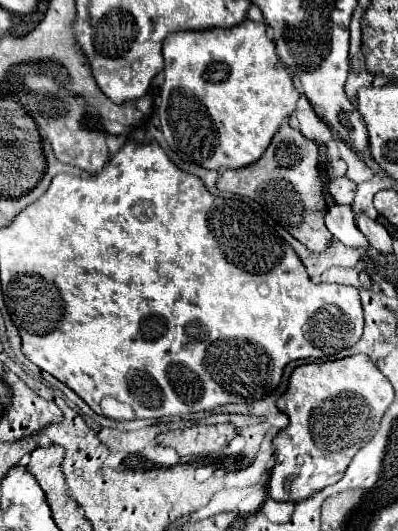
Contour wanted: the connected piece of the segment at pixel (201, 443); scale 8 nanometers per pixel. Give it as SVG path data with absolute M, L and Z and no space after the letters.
M193 425L187 429L175 429L157 435L157 443L175 449L185 455L209 455L223 449L235 437L235 427L223 425Z

